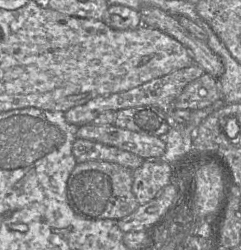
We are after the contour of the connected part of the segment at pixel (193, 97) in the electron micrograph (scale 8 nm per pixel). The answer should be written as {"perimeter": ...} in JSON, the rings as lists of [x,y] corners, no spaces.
{"perimeter":[[[204,73],[184,87],[174,101],[174,109],[204,109],[222,98],[218,79]]]}

